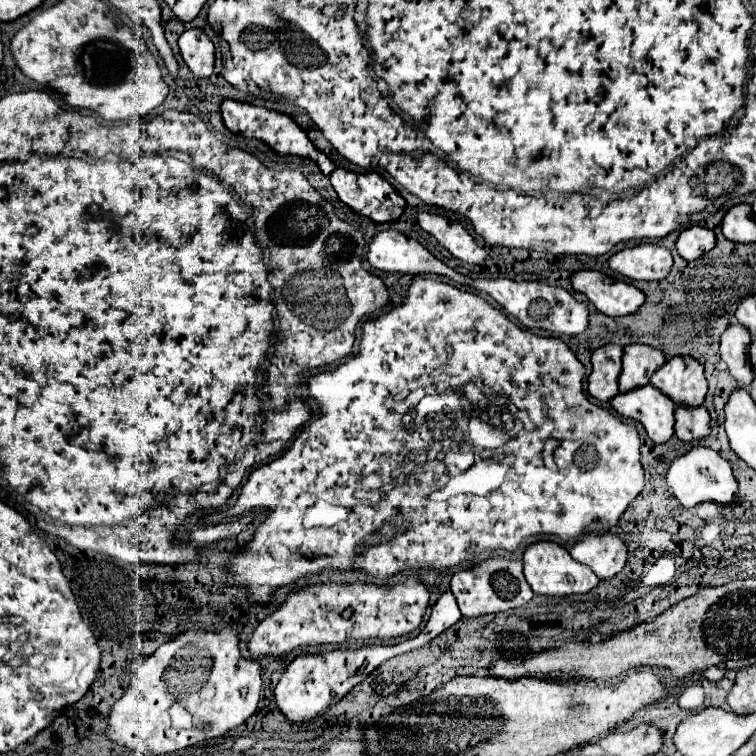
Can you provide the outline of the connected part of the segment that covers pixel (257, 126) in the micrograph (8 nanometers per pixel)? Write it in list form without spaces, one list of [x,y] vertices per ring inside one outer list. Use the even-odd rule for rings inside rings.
[[[223,100],[221,104],[221,116],[223,116],[223,122],[225,126],[235,132],[235,134],[243,134],[247,138],[259,138],[263,140],[265,144],[269,144],[275,152],[279,154],[295,154],[295,156],[305,156],[305,158],[311,158],[317,162],[317,166],[321,168],[323,174],[329,174],[333,172],[335,164],[325,156],[321,154],[313,144],[311,140],[307,138],[307,134],[299,128],[299,124],[287,116],[287,114],[281,114],[281,112],[275,112],[275,110],[267,110],[267,108],[261,108],[261,106],[255,106],[255,104],[247,104],[247,102],[237,102],[237,100]]]

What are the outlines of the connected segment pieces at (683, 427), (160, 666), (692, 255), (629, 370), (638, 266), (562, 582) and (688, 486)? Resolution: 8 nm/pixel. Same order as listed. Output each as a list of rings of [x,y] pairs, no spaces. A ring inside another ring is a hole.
[[[675,408],[675,436],[683,442],[709,434],[709,412],[701,408]]]
[[[237,624],[221,632],[181,632],[139,664],[131,686],[111,708],[109,728],[113,732],[105,734],[137,752],[183,750],[241,726],[257,710],[261,688],[261,664],[243,658]]]
[[[691,226],[691,228],[681,230],[675,246],[677,246],[677,252],[681,258],[695,260],[715,246],[715,234],[709,228]]]
[[[629,344],[623,352],[623,372],[619,374],[619,392],[629,392],[633,388],[649,384],[651,374],[661,368],[665,354],[653,346]]]
[[[637,244],[613,254],[609,266],[631,280],[663,280],[673,266],[673,258],[663,246]]]
[[[549,540],[529,544],[525,548],[525,554],[523,554],[523,566],[525,566],[523,574],[525,574],[531,590],[535,594],[543,594],[543,596],[585,594],[585,592],[593,590],[599,584],[599,578],[587,566],[573,560],[565,546],[561,546],[557,542],[549,542]]]
[[[693,446],[689,452],[675,458],[667,472],[667,486],[685,508],[693,508],[705,500],[733,502],[737,498],[737,482],[729,462],[709,446]]]

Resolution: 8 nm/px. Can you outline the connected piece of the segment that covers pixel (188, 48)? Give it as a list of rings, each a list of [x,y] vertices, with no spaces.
[[[201,28],[185,30],[179,38],[179,50],[187,64],[187,68],[199,76],[209,78],[213,74],[213,60],[215,60],[215,48],[209,36]]]

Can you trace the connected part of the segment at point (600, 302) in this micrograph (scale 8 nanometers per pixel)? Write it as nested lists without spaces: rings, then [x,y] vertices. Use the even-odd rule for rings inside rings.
[[[581,270],[571,274],[571,286],[585,294],[591,304],[607,316],[633,314],[645,302],[645,294],[639,288],[613,280],[597,270]]]

